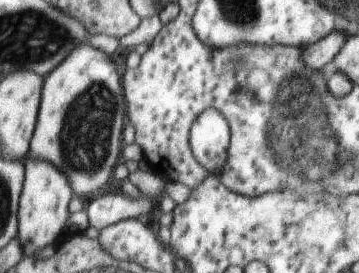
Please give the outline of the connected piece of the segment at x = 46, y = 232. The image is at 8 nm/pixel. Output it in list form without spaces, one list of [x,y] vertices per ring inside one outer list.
[[[25,156],[26,177],[24,180],[23,195],[20,198],[20,210],[18,220],[20,222],[19,240],[22,244],[24,254],[33,257],[33,254],[47,244],[53,244],[57,238],[67,234],[70,223],[69,205],[75,195],[70,178],[53,163],[43,159],[34,159]]]

